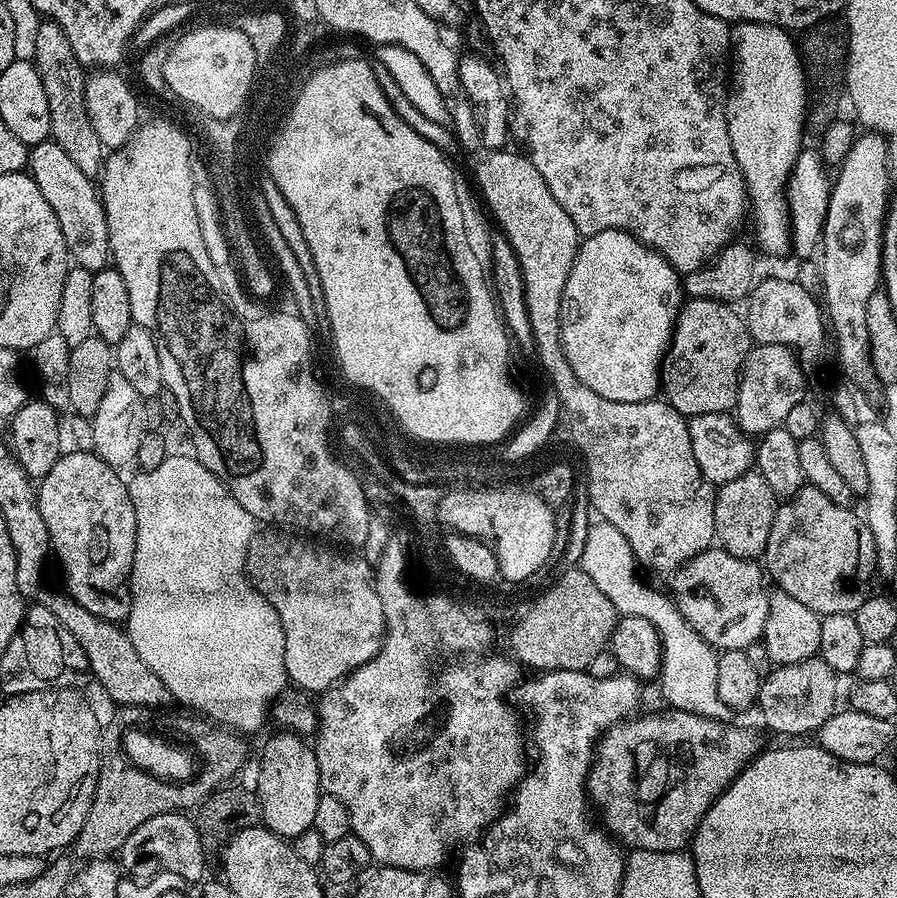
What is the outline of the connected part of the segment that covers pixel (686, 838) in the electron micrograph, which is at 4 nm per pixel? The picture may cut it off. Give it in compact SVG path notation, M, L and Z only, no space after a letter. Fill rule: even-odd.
M663 711L649 716L637 714L608 729L597 743L592 767L588 770L586 792L591 803L600 807L603 827L621 845L629 844L627 847L632 850L679 852L687 849L706 810L727 790L741 768L762 751L760 736L752 728L689 712Z

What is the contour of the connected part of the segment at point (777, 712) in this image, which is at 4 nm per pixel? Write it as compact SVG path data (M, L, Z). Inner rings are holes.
M814 655L806 662L790 662L771 669L773 672L763 677L760 682L760 699L758 709L760 716L764 719L764 724L772 732L781 732L784 736L796 736L792 738L802 738L806 732L814 734L838 710L836 704L836 680L838 674L826 666L826 662L820 659L819 655Z

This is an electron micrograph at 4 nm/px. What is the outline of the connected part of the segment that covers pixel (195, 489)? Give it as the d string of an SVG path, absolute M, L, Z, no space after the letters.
M169 454L162 462L162 466L154 466L154 470L137 471L133 480L127 481L130 502L134 506L136 515L136 549L134 550L134 566L132 567L132 605L128 611L126 631L130 642L134 642L134 650L138 650L138 658L166 682L166 690L170 690L173 701L178 705L185 704L193 708L196 714L215 722L229 730L235 730L241 734L256 732L267 721L270 716L270 709L281 692L289 687L290 681L286 674L286 638L282 634L282 622L270 606L270 602L256 591L248 578L248 547L252 536L258 530L258 522L230 494L228 487L217 478L206 466L202 466L199 460L188 456L176 456Z

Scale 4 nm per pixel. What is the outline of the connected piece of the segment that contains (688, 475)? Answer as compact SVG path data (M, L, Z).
M489 151L479 157L480 165L476 168L476 184L484 191L483 203L491 219L497 220L499 231L514 246L516 257L522 270L522 282L526 290L526 310L530 314L530 330L534 330L536 343L535 359L544 367L546 380L554 383L558 398L568 416L568 430L573 445L583 449L585 464L592 464L592 494L588 497L589 505L599 519L610 522L630 542L634 558L641 569L649 568L652 572L675 574L690 558L702 554L713 547L716 540L714 526L714 502L716 488L705 480L698 470L698 461L694 459L694 446L690 446L688 420L674 410L667 400L653 398L646 402L610 402L602 394L594 394L566 362L566 354L560 337L560 311L562 310L562 290L566 290L566 278L574 266L576 251L580 248L582 237L574 226L570 214L558 206L554 194L542 182L542 174L534 170L527 155L519 151Z

